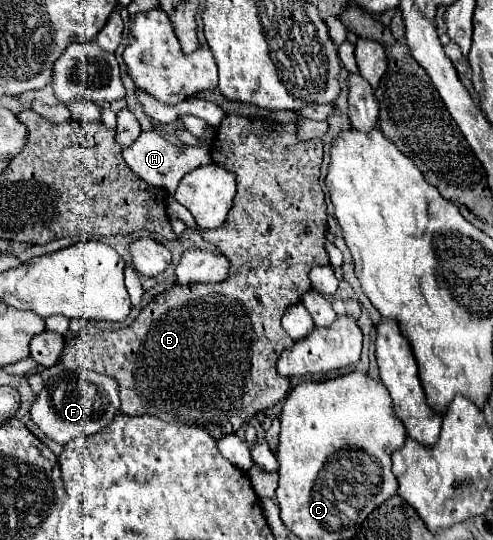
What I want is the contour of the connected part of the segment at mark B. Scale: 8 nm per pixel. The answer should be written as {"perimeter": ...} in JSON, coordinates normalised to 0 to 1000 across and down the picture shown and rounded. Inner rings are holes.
{"perimeter":[[[462,213],[446,228],[430,265],[430,294],[483,328],[483,361],[458,413],[442,424],[408,430],[414,443],[467,480],[467,513],[434,528],[357,524],[316,546],[268,602],[215,613],[170,609],[150,631],[130,639],[122,672],[134,683],[166,680],[235,702],[243,717],[243,761],[260,772],[308,769],[333,780],[398,787],[434,813],[446,813],[479,802],[523,761],[580,735],[588,702],[564,694],[560,669],[596,628],[572,609],[568,591],[580,569],[604,561],[629,535],[625,502],[637,491],[665,491],[665,469],[657,461],[661,372],[645,339],[653,306],[649,257],[609,261],[596,228]]]}

